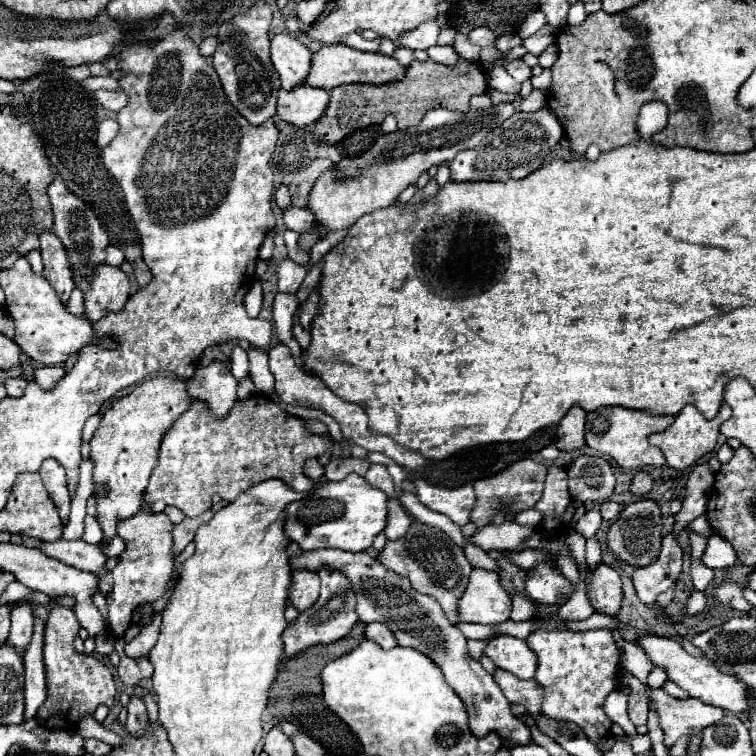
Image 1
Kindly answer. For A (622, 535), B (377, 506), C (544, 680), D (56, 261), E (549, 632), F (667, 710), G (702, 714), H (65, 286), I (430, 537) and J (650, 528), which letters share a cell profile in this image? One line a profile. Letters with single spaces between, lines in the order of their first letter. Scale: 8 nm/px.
A J
B
C E
D H
F G
I

